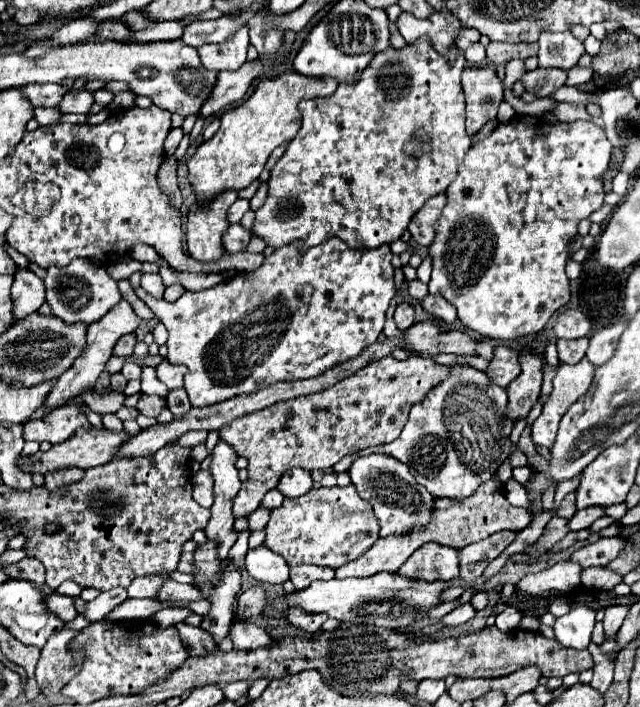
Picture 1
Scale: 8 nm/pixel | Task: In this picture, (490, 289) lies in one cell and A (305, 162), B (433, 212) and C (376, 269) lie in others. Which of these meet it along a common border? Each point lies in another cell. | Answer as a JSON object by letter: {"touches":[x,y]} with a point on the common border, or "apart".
{"A":{"touches":[460,165]},"B":{"touches":[439,219]},"C":"apart"}

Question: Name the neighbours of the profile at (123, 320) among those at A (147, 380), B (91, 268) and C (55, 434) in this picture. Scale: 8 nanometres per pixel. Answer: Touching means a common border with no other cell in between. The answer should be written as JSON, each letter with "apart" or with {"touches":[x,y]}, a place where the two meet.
{"A":"apart","B":{"touches":[106,312]},"C":{"touches":[64,404]}}

